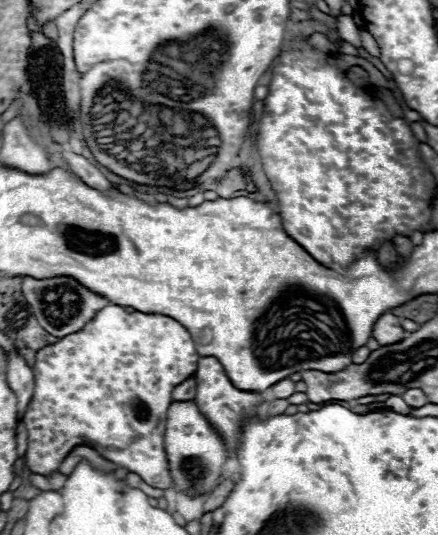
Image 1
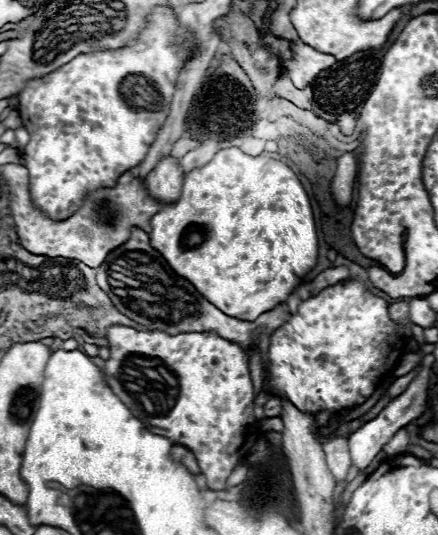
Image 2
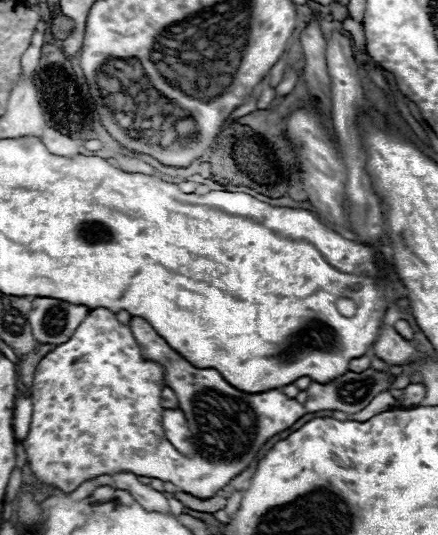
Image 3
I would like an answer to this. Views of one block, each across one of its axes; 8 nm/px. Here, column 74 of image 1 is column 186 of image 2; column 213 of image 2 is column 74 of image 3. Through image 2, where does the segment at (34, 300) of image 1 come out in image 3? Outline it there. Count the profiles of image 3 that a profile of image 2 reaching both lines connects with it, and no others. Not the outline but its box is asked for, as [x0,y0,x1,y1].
[28,298,88,346]

